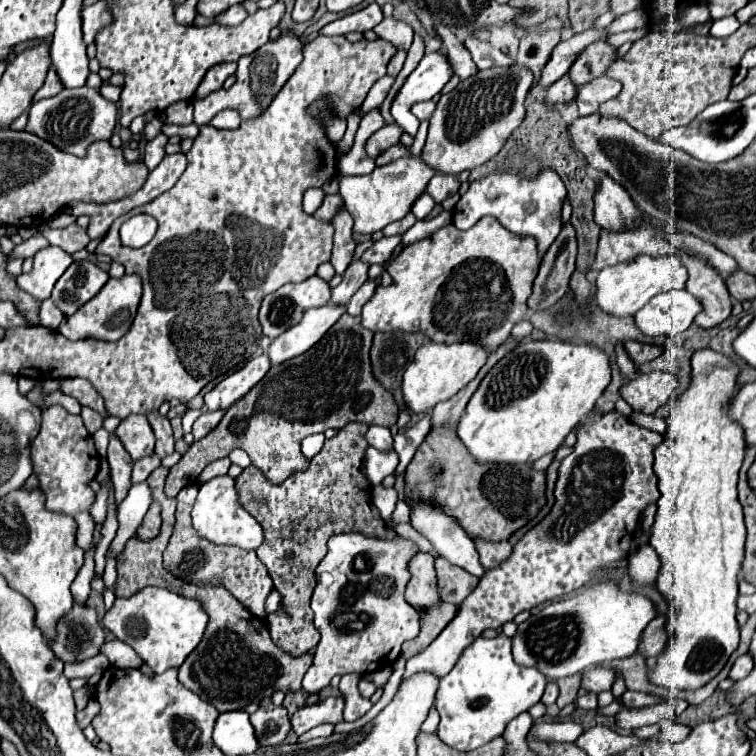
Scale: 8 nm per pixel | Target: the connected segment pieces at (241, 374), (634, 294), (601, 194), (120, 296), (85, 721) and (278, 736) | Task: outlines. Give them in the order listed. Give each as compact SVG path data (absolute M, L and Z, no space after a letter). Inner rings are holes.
M261 354L253 360L249 360L241 370L227 376L211 392L205 394L207 408L211 412L231 408L237 400L241 400L245 396L245 392L249 392L267 374L269 368L271 368L271 362L269 362L267 354Z
M637 256L625 264L617 264L611 268L605 268L597 276L597 292L595 292L595 302L597 306L611 316L633 316L639 308L643 308L655 294L669 292L673 288L685 288L687 272L679 264L677 256Z
M607 174L601 176L593 200L595 200L595 222L601 228L629 230L639 220L639 210L635 208L627 190Z
M137 274L123 278L109 278L109 282L101 288L101 292L83 304L73 316L65 316L61 322L61 334L65 338L99 338L99 340L119 340L131 328L137 308L141 302L141 278Z
M90 699L87 706L76 714L78 726L83 730L90 725L93 718L99 713L100 707L95 699Z
M261 700L259 710L251 714L251 724L255 728L255 736L263 748L277 746L285 740L291 724L287 718L287 710L281 706L273 706L271 700Z

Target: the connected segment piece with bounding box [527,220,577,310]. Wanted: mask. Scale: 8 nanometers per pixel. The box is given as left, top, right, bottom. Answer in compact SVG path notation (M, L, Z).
M567 220L559 236L551 244L549 252L543 256L539 274L533 284L533 294L527 300L531 310L551 308L567 292L569 278L575 272L575 258L577 258L575 228Z

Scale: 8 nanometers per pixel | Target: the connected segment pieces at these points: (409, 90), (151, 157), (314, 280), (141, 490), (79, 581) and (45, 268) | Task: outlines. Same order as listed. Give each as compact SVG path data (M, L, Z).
M433 52L425 54L419 66L407 76L405 84L391 102L391 116L405 132L415 136L419 128L419 120L415 114L411 114L411 106L431 100L435 94L439 94L441 88L449 82L451 74L453 70L447 56L443 56L441 52Z
M159 134L159 136L155 136L155 138L145 146L145 156L143 156L143 160L145 160L145 164L147 164L149 170L153 170L153 168L161 162L161 158L165 156L165 144L167 144L167 138L165 138L163 134Z
M311 276L299 284L285 284L279 290L267 294L261 302L259 322L263 334L271 340L301 322L305 310L325 306L329 302L331 288L319 278Z
M147 482L131 486L131 490L117 510L119 526L108 550L111 556L117 556L123 550L125 542L135 534L137 526L140 526L143 521L145 512L149 510L149 504L151 504L151 492Z
M100 532L94 533L93 546L89 551L85 552L84 564L81 566L77 578L75 578L73 584L71 584L71 594L73 594L73 598L75 598L77 604L85 604L85 600L89 598L89 592L91 592L91 588L89 588L89 580L91 580L91 576L93 576L93 572L95 572L94 554L96 551L96 544L100 538Z
M45 246L35 256L35 266L29 274L23 274L17 278L17 286L31 294L35 300L43 302L51 296L53 284L59 280L59 276L69 268L73 262L73 256L61 250L59 246Z

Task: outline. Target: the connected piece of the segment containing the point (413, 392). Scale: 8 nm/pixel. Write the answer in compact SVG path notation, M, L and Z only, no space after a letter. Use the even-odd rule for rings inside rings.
M425 342L417 354L415 360L409 364L409 368L403 374L403 400L407 410L415 414L427 414L435 408L435 404L449 400L455 396L461 388L465 388L485 366L487 354L483 348L477 348L475 344L437 344L437 342Z

